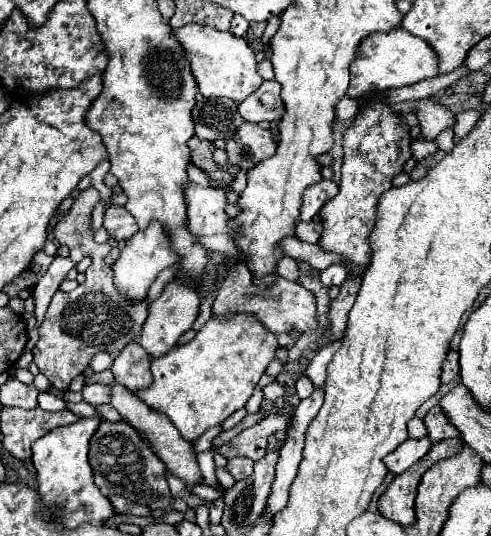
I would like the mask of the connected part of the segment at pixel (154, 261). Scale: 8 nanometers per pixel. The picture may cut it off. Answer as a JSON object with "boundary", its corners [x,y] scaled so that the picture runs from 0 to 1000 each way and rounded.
{"boundary":[[[310,412],[297,427],[285,427],[269,446],[257,450],[257,461],[248,465],[240,487],[228,494],[232,502],[232,528],[236,535],[269,562],[285,562],[297,554],[301,547],[301,535],[314,528],[318,513],[354,494],[358,487],[367,487],[367,479],[350,468],[346,461],[346,446],[342,446],[342,435],[334,431],[330,416],[326,412]]]}

